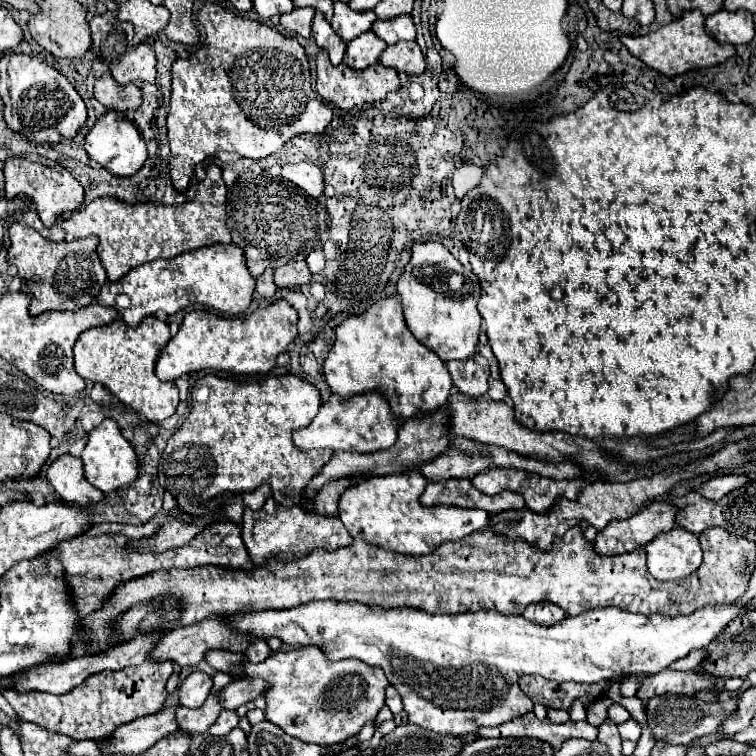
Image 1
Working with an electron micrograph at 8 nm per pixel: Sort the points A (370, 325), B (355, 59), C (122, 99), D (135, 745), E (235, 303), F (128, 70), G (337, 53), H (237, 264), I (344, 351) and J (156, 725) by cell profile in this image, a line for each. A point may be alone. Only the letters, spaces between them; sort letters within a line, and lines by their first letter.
A I
B
C
D J
E H
F
G

